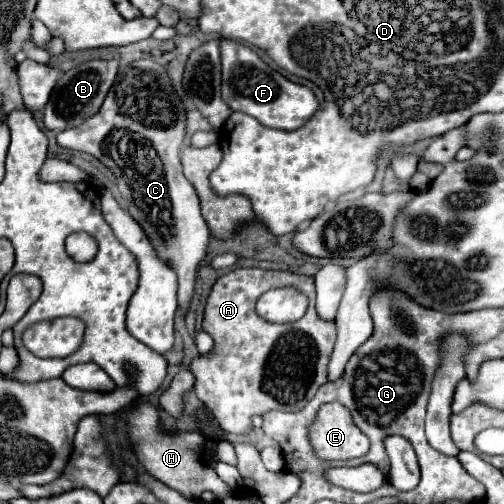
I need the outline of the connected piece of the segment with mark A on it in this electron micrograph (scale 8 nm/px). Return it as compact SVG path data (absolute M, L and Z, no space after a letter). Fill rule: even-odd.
M236 268L228 274L220 276L208 296L204 308L204 322L202 328L214 338L214 352L204 354L192 360L190 372L194 374L194 390L202 404L210 410L218 426L232 434L248 434L252 430L252 416L264 416L270 410L278 412L296 412L306 406L306 402L316 394L316 390L328 380L326 370L330 362L330 354L336 342L336 328L334 322L320 320L314 308L314 278L300 276L292 272L280 270L260 270L260 268ZM270 288L294 288L308 296L308 310L306 314L294 324L272 324L262 320L254 304L256 300L268 292Z

